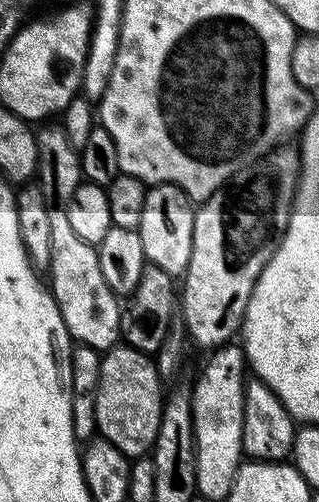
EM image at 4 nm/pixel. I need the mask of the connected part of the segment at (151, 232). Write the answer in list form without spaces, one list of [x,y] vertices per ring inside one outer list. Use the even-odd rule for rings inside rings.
[[[150,185],[145,195],[140,232],[146,263],[163,268],[163,272],[181,276],[189,269],[191,240],[193,239],[193,215],[191,201],[178,186]]]

